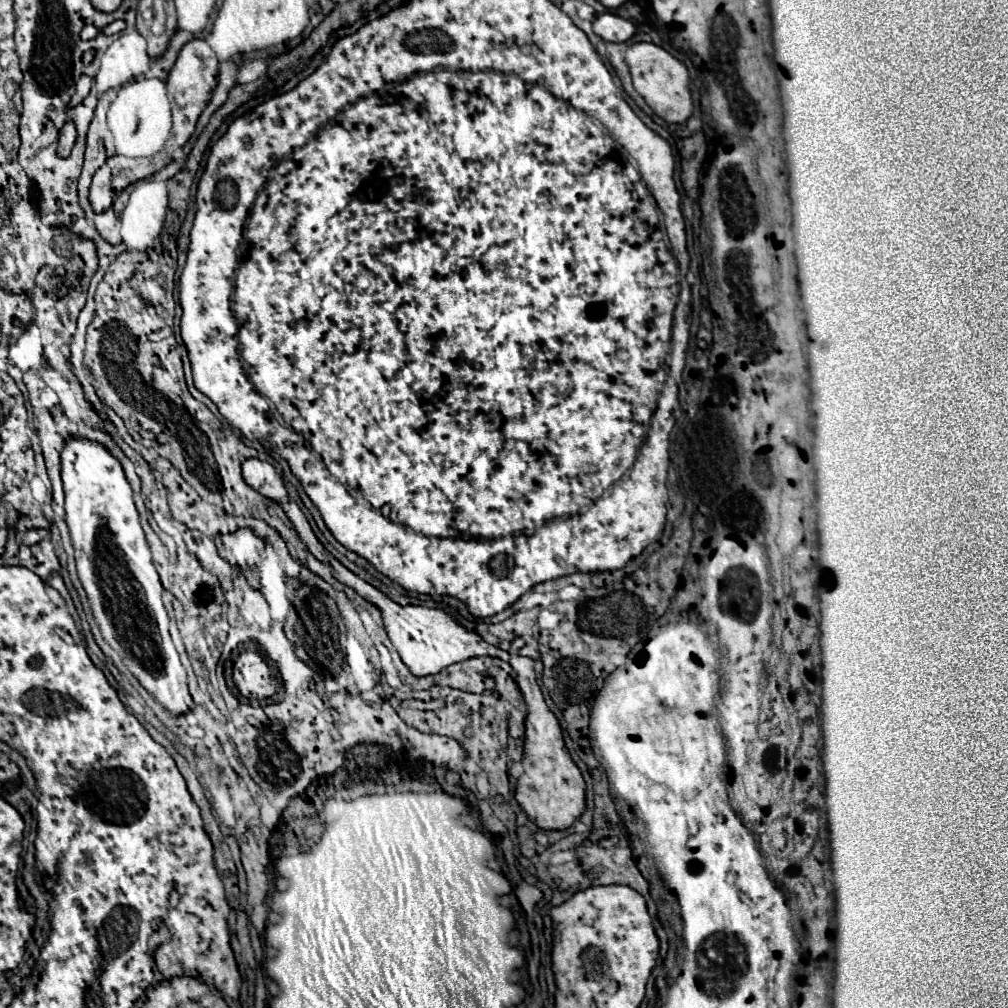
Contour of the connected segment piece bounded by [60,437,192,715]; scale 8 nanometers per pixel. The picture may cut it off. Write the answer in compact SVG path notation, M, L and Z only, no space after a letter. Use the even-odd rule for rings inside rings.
M66 437L60 459L66 523L76 551L76 569L92 603L92 613L102 637L168 711L176 715L186 713L192 703L186 671L168 633L162 583L124 469L102 443L84 437Z

